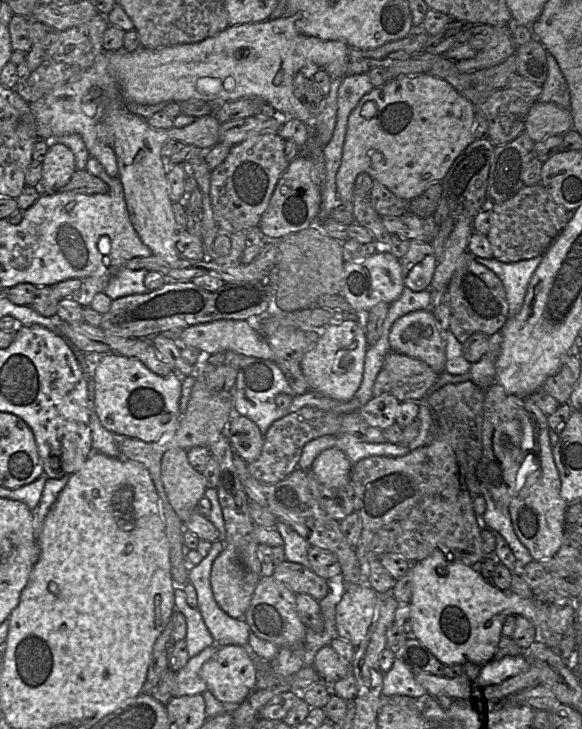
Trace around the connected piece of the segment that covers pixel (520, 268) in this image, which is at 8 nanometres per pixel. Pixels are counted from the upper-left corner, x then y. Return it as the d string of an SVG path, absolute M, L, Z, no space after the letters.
M542 256L515 263L504 263L496 259L474 257L481 265L492 270L501 280L508 303L508 318L521 309L529 282L542 261Z

